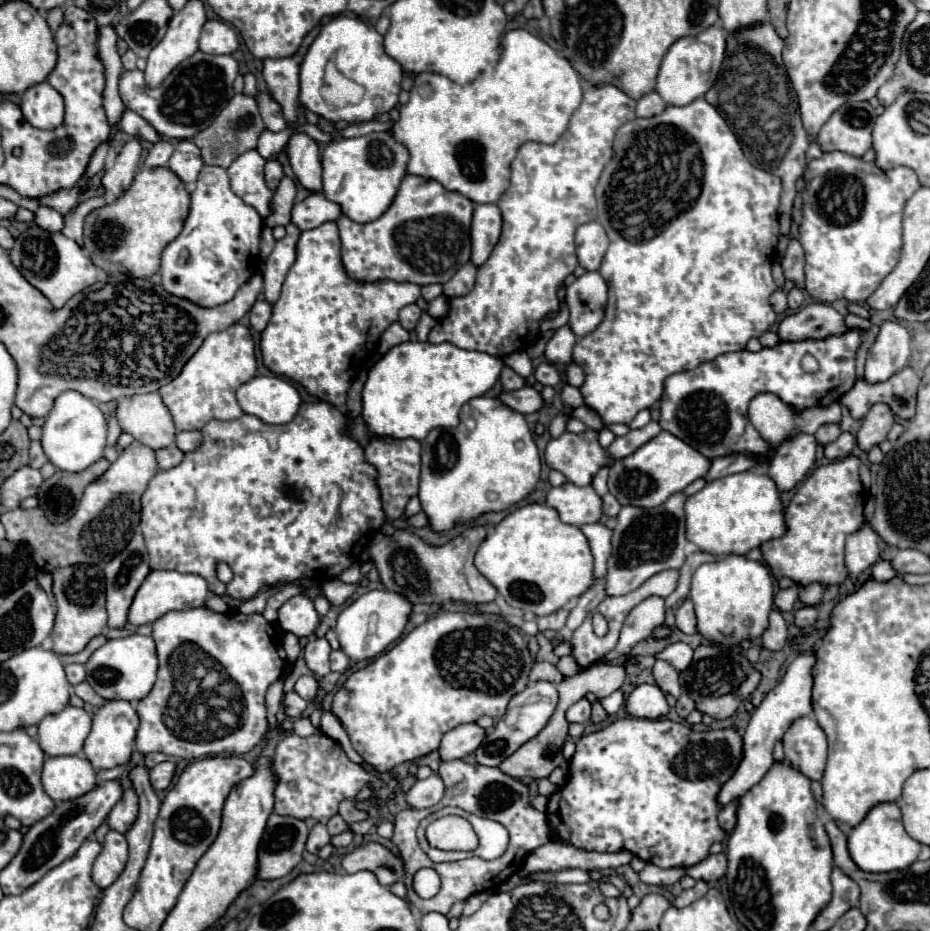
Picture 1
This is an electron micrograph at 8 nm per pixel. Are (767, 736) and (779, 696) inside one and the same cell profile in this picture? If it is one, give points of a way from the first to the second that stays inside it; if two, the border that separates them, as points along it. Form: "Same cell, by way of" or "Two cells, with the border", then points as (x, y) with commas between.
Same cell, by way of (771, 734)

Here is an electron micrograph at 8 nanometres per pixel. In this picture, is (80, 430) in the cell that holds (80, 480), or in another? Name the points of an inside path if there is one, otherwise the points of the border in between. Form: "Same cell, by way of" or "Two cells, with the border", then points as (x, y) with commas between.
Two cells, with the border (54, 470), (80, 472), (90, 467), (90, 465), (96, 463), (96, 461), (99, 461), (100, 459), (107, 457)

